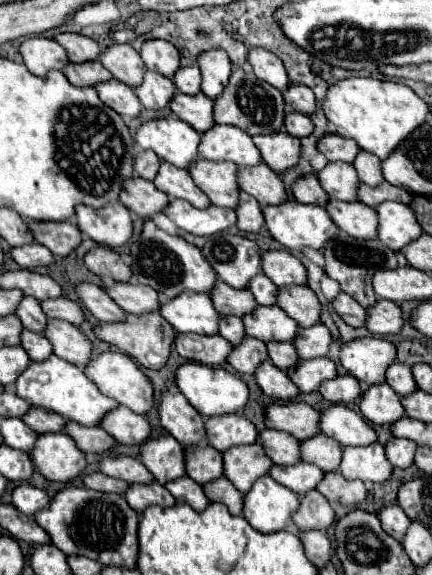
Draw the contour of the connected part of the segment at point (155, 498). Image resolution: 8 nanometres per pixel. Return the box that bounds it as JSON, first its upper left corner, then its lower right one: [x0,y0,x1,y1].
[125,482,175,514]

